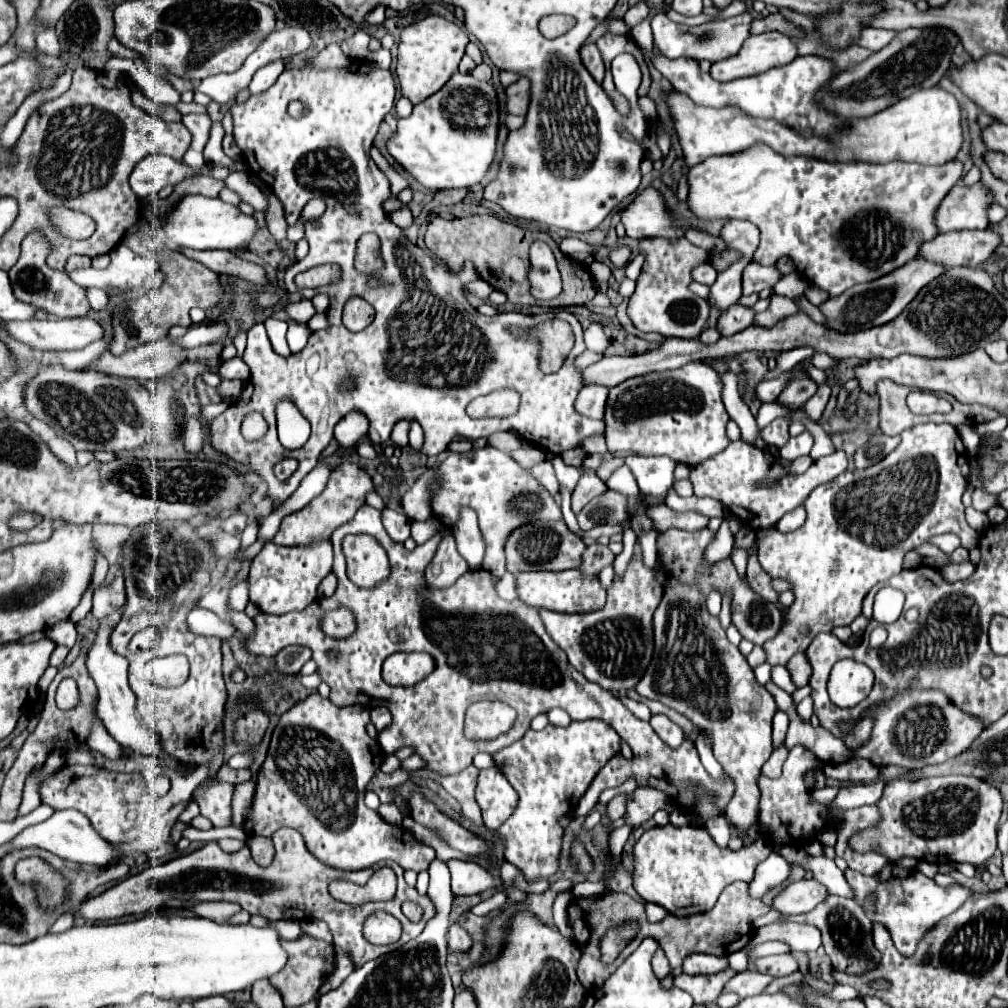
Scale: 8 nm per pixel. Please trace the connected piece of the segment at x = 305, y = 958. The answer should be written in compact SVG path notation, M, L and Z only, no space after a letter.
M303 935L295 941L282 940L282 947L287 951L289 959L287 959L287 967L283 967L283 971L277 971L275 975L271 975L269 983L281 993L285 1007L301 1007L313 999L319 999L319 989L321 985L329 979L329 975L333 973L335 965L334 945L325 943L321 939Z

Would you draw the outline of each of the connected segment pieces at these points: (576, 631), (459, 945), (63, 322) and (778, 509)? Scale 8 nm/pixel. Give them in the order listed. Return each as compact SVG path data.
M635 547L635 559L629 563L625 575L615 579L607 591L605 607L585 615L553 613L539 609L539 617L551 639L567 653L569 663L581 671L589 681L613 693L633 689L649 667L653 655L653 613L663 597L663 583L653 577L641 561L641 547Z
M453 923L453 939L449 941L449 949L451 951L467 951L469 947L471 947L471 937L459 923Z
M91 317L9 321L7 333L39 351L75 351L103 339L105 329Z
M729 443L725 451L707 459L707 463L699 463L699 467L693 467L691 469L691 481L695 485L695 495L713 497L713 499L721 501L735 515L737 515L737 509L743 509L745 515L753 515L751 527L757 529L757 527L775 525L781 519L781 515L803 505L807 495L815 487L833 481L845 469L847 469L845 453L835 451L833 455L827 455L827 457L813 461L809 471L803 475L785 475L783 483L779 487L769 487L769 489L767 487L755 487L755 483L759 479L765 479L765 475L769 471L769 465L763 457L763 451L753 447L753 445L747 445L747 443Z

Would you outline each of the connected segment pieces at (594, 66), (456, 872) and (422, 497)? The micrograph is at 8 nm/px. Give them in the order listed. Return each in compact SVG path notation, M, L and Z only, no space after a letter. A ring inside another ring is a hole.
M587 43L581 47L581 59L583 59L585 67L591 71L591 75L595 77L595 81L601 83L603 75L605 75L605 65L603 65L603 57L601 57L599 49L595 47L595 43Z
M453 858L447 862L447 866L451 874L453 895L477 895L497 887L497 879L471 859L463 861Z
M429 469L425 475L421 475L417 479L417 483L413 485L413 489L409 493L405 493L405 497L403 497L405 511L415 521L425 521L425 519L431 517L431 505L429 505L427 485L433 481L433 477L435 477L435 471Z

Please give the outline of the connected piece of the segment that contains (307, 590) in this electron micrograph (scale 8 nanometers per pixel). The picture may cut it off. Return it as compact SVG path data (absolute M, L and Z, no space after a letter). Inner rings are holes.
M319 541L307 547L281 547L265 543L257 557L251 561L249 571L249 597L259 605L263 613L291 613L303 611L317 599L317 587L321 579L331 571L333 547L331 541Z

